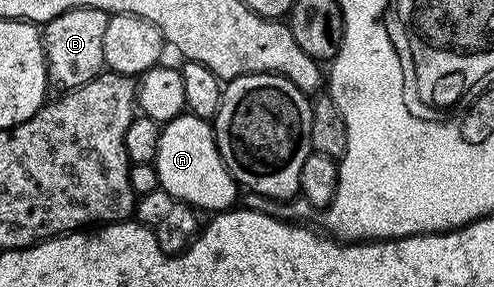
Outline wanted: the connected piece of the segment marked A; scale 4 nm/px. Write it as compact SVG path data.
M185 112L161 129L164 130L160 133L154 158L160 189L168 192L173 202L183 203L196 211L227 211L233 208L237 204L238 182L233 179L216 145L215 128L205 118Z

